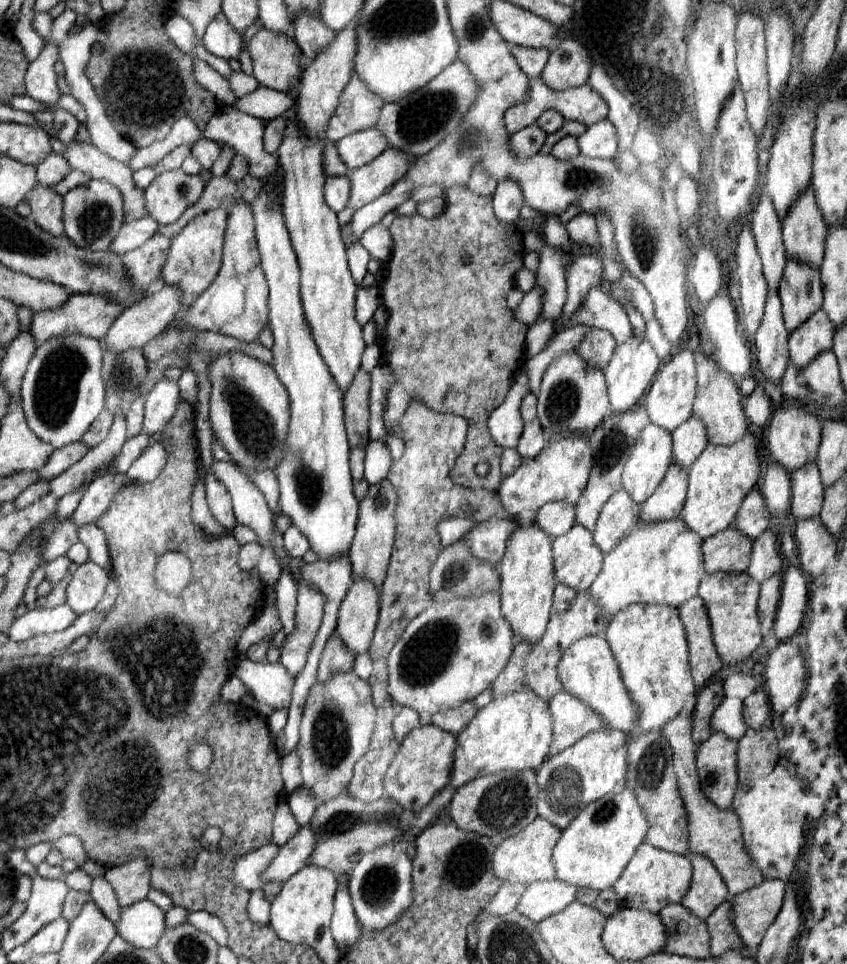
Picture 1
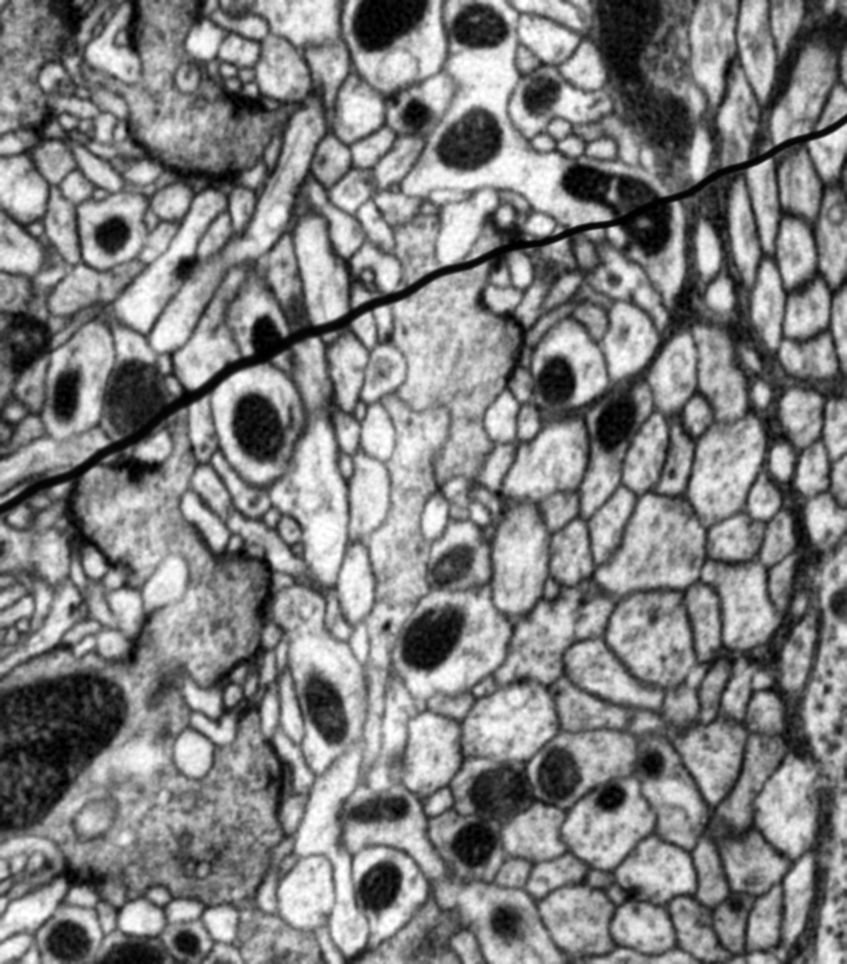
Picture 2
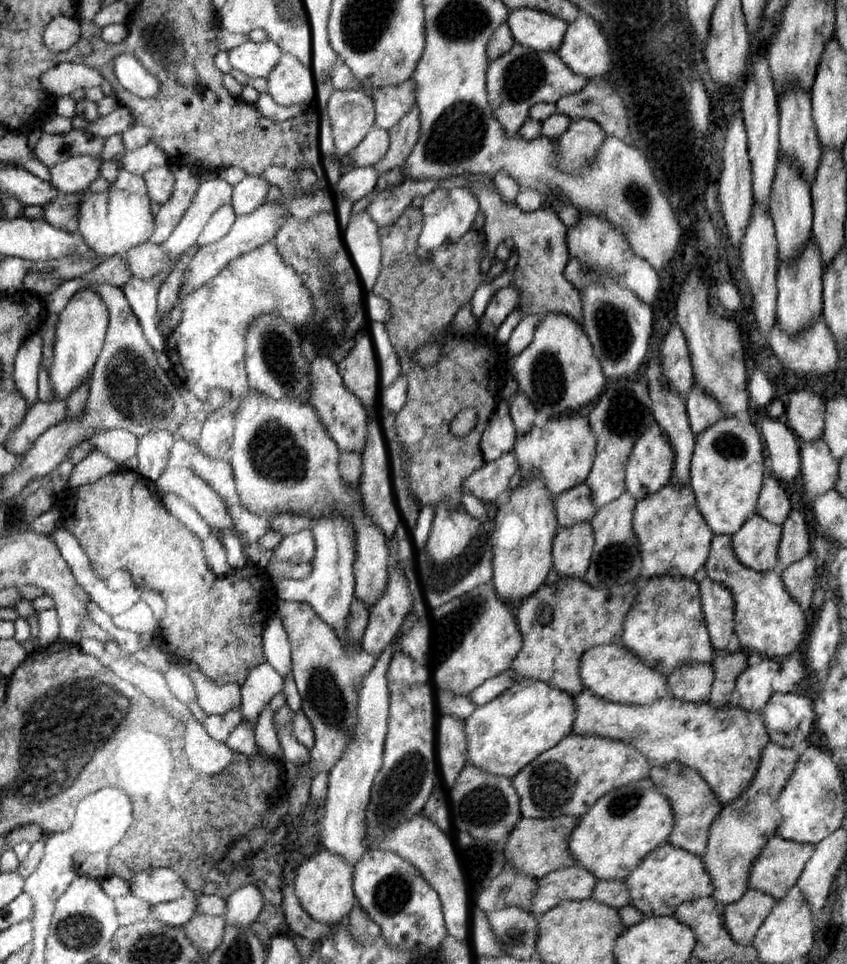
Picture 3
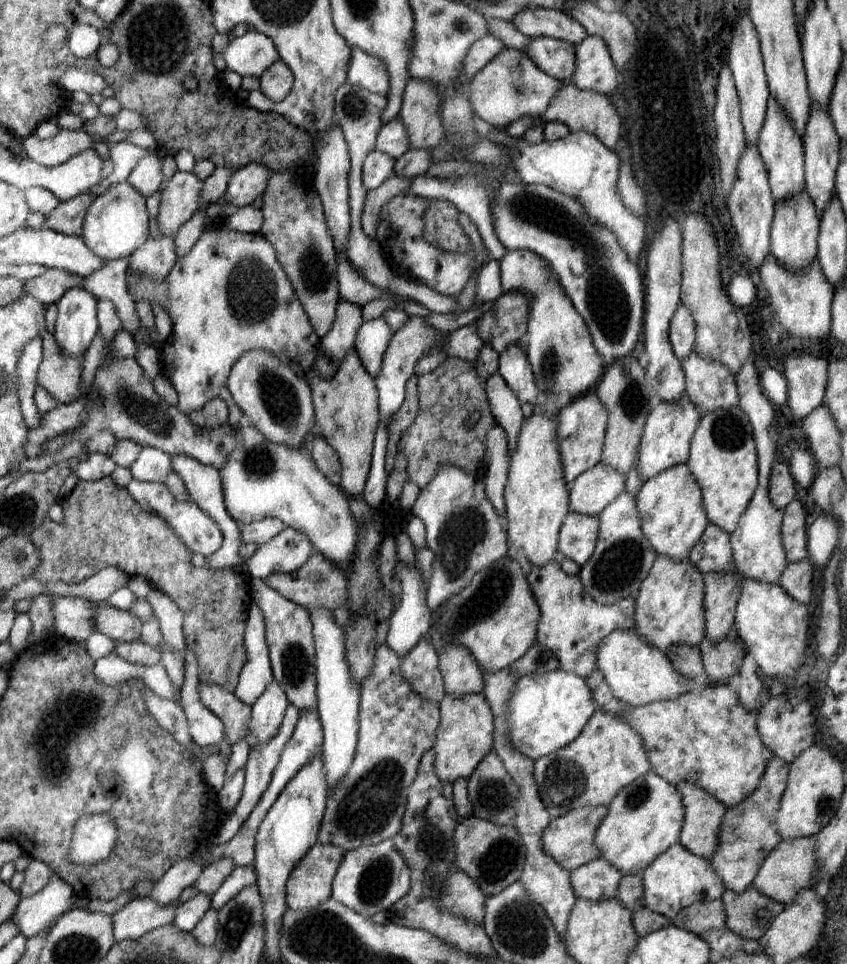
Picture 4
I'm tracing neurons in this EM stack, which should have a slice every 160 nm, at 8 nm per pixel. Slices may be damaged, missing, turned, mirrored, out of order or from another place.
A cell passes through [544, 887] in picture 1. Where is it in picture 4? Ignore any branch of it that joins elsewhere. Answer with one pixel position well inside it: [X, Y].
[598, 881]

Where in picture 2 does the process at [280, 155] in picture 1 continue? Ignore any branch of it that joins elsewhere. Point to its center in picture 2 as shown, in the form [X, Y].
[326, 279]

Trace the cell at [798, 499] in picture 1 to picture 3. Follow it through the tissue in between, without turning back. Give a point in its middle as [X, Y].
[820, 467]

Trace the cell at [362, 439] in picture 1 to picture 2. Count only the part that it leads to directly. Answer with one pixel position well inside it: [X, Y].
[348, 361]

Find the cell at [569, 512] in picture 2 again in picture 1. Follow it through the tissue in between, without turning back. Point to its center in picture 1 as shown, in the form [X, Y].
[555, 519]

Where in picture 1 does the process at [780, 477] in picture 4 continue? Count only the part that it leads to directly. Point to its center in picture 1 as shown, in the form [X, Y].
[753, 519]

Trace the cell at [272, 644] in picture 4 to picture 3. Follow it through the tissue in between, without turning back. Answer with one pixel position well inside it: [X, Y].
[325, 675]

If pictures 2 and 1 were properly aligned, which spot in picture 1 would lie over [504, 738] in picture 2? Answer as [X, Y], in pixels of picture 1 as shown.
[509, 746]

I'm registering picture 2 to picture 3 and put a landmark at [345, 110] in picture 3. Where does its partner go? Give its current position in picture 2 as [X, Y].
[355, 102]

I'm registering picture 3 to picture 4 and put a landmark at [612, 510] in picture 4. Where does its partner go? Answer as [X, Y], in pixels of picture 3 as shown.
[611, 515]

